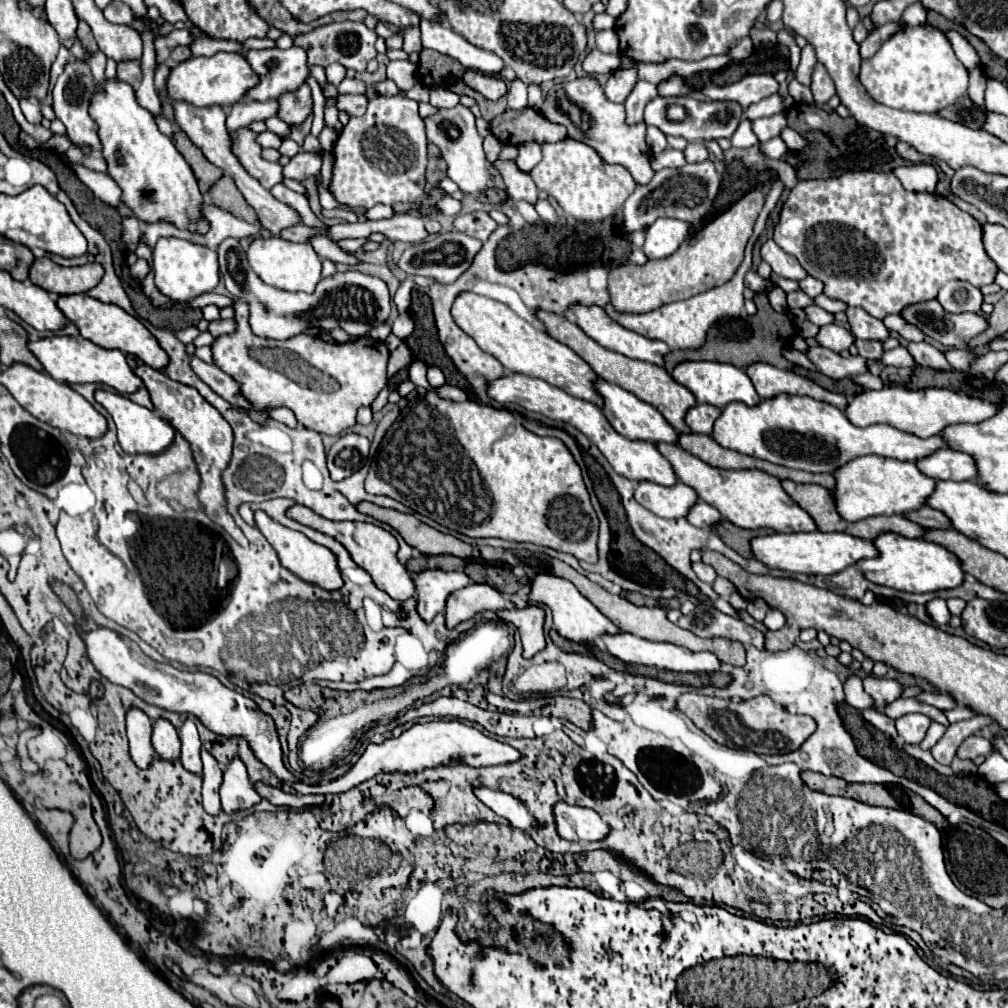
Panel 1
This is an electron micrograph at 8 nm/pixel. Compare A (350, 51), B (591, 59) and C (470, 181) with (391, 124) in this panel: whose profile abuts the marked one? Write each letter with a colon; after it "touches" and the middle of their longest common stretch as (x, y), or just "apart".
A: apart
B: apart
C: touches (425, 130)

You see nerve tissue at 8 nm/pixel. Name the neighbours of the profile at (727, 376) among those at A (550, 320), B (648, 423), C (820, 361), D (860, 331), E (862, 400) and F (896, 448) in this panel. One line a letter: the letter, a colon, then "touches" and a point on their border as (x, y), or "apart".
A: touches (684, 386)
B: apart
C: apart
D: apart
E: apart
F: touches (742, 402)

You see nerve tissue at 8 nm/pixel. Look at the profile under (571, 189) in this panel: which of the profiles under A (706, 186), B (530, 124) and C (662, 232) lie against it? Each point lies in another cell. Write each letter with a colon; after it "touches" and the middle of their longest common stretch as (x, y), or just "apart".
A: touches (627, 198)
B: touches (553, 142)
C: apart

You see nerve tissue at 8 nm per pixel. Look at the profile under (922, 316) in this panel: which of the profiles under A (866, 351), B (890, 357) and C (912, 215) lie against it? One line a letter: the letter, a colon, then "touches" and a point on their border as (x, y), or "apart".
A: apart
B: apart
C: touches (916, 302)

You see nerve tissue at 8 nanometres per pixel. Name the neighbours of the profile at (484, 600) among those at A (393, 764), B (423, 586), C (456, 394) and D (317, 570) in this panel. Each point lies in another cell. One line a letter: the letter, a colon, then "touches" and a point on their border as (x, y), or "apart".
A: apart
B: touches (451, 594)
C: apart
D: apart

